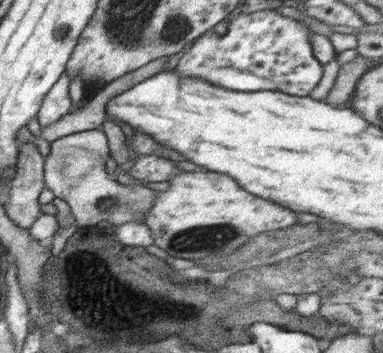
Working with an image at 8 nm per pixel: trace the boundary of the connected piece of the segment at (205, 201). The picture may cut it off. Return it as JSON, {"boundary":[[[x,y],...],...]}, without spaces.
{"boundary":[[[182,171],[172,177],[168,184],[170,186],[166,191],[157,192],[154,205],[141,214],[152,233],[154,245],[166,252],[174,250],[170,242],[174,242],[176,236],[186,236],[186,232],[192,228],[226,226],[236,236],[246,238],[266,230],[282,230],[298,224],[296,212],[244,192],[230,176],[220,176],[216,172]]]}

